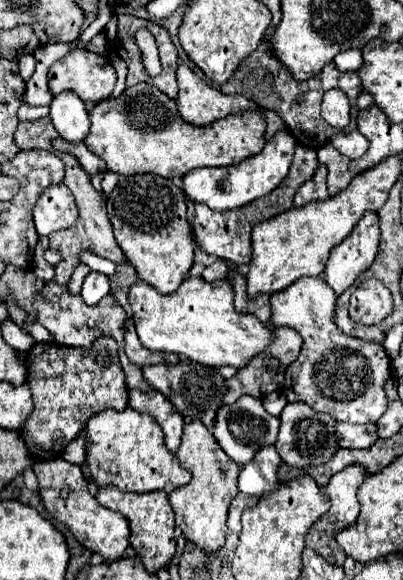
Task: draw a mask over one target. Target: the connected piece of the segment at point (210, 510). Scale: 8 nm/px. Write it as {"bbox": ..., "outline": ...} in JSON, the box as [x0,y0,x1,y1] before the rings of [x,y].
{"bbox":[169,422,239,552],"outline":[[[189,422],[183,428],[183,440],[177,450],[179,464],[191,472],[191,482],[175,488],[169,494],[171,508],[175,512],[175,524],[181,528],[183,536],[203,548],[205,552],[217,552],[225,544],[227,536],[227,510],[231,500],[239,494],[237,478],[239,464],[235,464],[215,442],[213,434],[199,422]]]}

